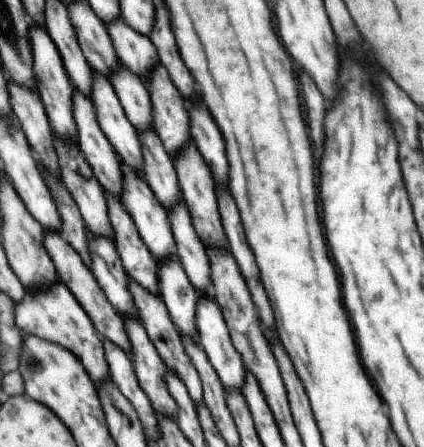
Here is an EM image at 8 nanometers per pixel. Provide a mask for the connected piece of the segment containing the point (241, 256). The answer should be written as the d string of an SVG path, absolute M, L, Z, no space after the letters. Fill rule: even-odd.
M216 186L215 190L220 190L220 200L218 200L218 204L220 204L219 214L224 226L223 234L226 236L226 246L235 257L235 261L237 263L240 262L240 270L244 270L244 279L248 278L246 280L248 288L252 286L252 298L256 298L256 306L260 306L260 318L264 318L264 328L268 330L268 328L274 326L274 318L272 318L270 304L268 304L268 300L264 296L264 288L260 284L252 252L250 252L250 248L248 248L246 240L244 240L244 232L242 232L238 210L236 210L234 200L230 198L226 188Z

